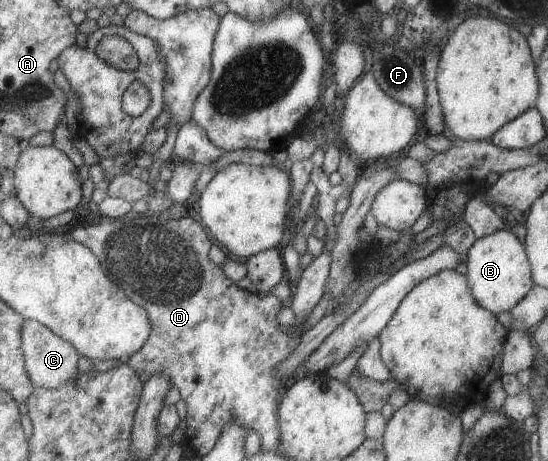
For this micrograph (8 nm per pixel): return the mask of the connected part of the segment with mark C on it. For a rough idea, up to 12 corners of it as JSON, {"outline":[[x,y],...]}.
{"outline":[[22,320],[24,368],[33,387],[56,390],[77,375],[72,344]]}

